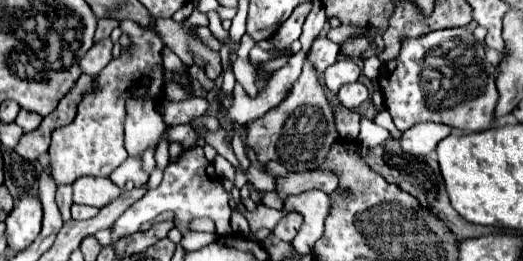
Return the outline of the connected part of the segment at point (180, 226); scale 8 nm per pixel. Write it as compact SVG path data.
M192 147L188 151L182 151L180 159L170 163L164 169L164 179L162 183L148 191L142 199L138 199L134 205L130 205L130 209L126 209L118 221L112 225L112 241L120 239L120 237L128 237L136 231L140 231L142 223L152 221L156 215L160 215L162 211L172 211L174 213L174 223L176 229L180 233L188 233L190 231L190 221L198 219L198 217L208 217L214 221L216 225L216 233L220 237L228 237L232 235L232 227L230 227L230 197L222 187L222 181L210 173L210 161L204 157L204 149L202 147Z

